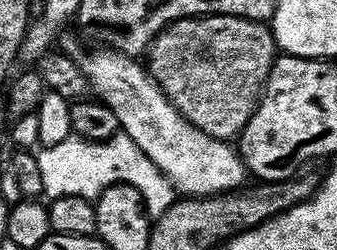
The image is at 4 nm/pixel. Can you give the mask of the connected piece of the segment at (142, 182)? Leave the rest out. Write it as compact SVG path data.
M118 131L114 137L106 141L88 141L76 135L70 135L61 143L42 148L37 153L39 171L43 174L44 196L52 199L63 195L79 195L96 199L107 187L112 185L130 185L139 191L145 201L145 212L156 219L171 207L175 200L173 184L165 178L128 135Z

